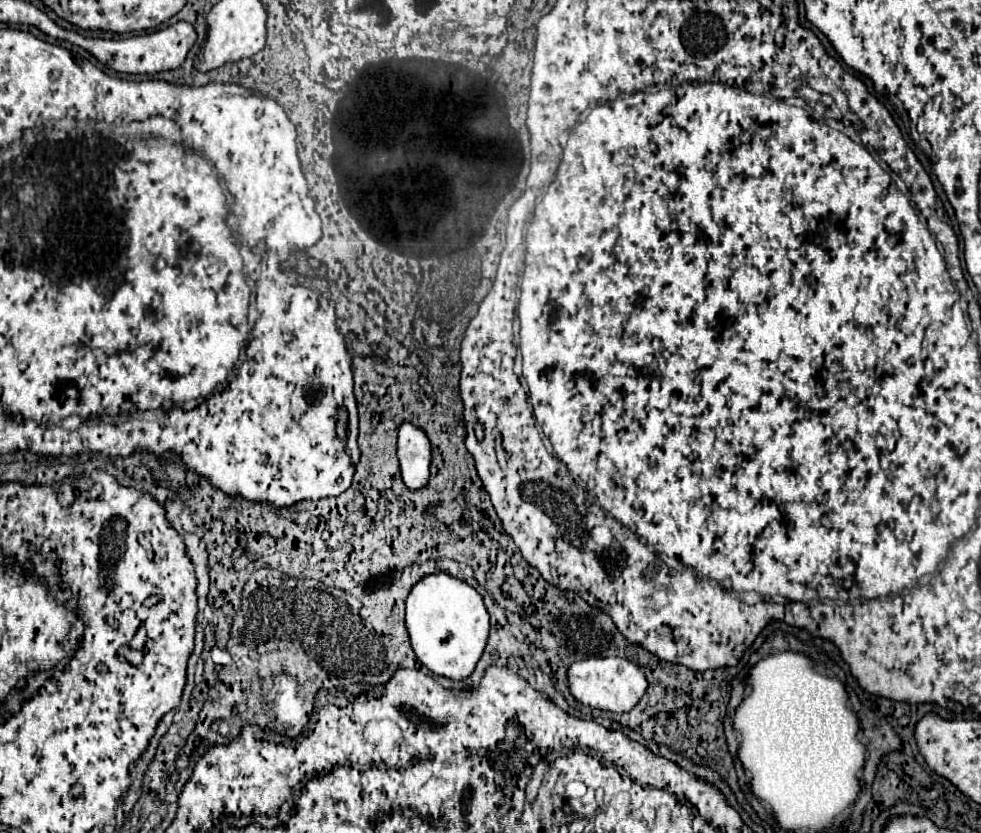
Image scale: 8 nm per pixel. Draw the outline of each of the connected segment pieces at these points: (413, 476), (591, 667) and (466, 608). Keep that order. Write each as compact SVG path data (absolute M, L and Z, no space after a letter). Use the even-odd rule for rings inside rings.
M405 421L399 427L399 463L401 475L409 489L421 489L429 481L431 445L423 429Z
M597 657L597 659L583 659L573 663L569 667L569 685L573 697L579 703L611 713L631 711L649 687L643 667L623 657Z
M447 571L423 575L415 583L407 597L405 623L417 659L429 671L449 679L473 673L489 637L489 613L481 593Z

